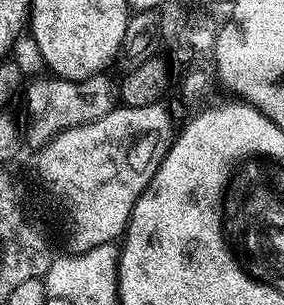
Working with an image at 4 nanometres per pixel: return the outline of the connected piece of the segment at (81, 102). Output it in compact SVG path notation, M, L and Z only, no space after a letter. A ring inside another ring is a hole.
M106 73L95 74L92 78L86 78L80 82L70 82L67 78L56 78L54 76L46 76L47 78L35 78L26 83L25 94L27 90L27 130L25 126L25 138L35 145L35 148L42 148L47 145L56 135L62 133L63 130L69 130L74 126L84 126L93 120L101 120L101 116L105 116L110 110L114 110L117 106L117 90L107 79Z

